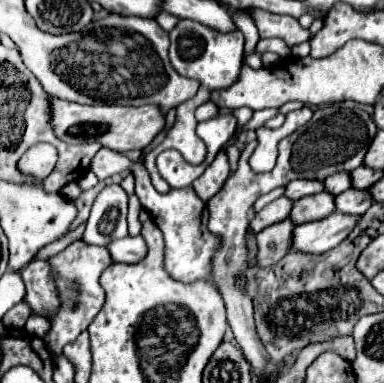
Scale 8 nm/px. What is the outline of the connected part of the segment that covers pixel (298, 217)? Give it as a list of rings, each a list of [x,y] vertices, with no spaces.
[[[320,192],[314,196],[306,196],[302,200],[296,200],[290,210],[290,220],[294,224],[306,224],[314,220],[322,220],[328,214],[334,212],[334,196],[328,192]]]

